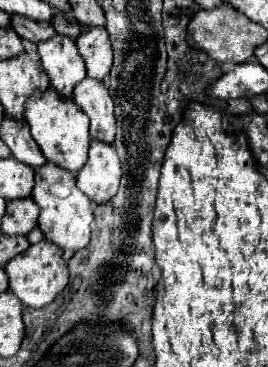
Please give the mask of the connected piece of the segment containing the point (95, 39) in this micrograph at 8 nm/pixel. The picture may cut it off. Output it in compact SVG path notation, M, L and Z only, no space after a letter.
M83 27L77 37L79 53L87 65L87 75L95 79L105 79L111 69L113 51L105 27Z

